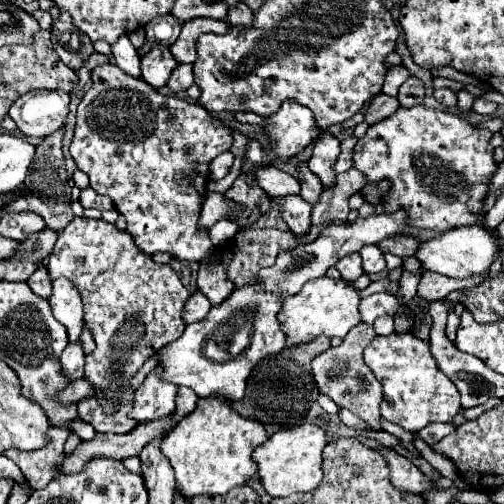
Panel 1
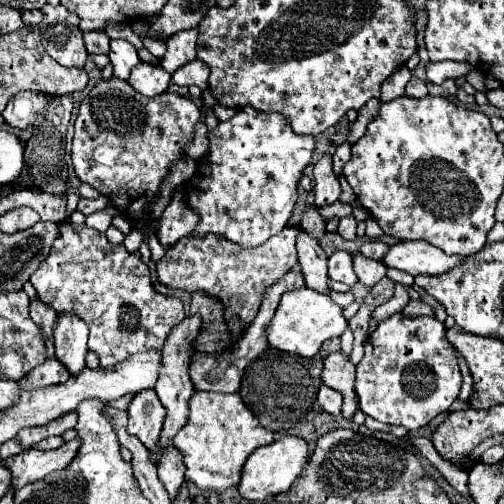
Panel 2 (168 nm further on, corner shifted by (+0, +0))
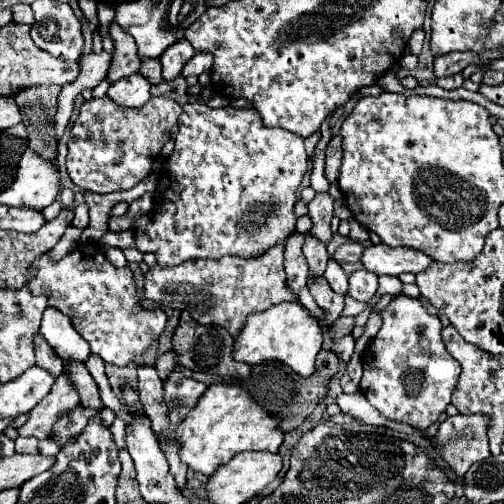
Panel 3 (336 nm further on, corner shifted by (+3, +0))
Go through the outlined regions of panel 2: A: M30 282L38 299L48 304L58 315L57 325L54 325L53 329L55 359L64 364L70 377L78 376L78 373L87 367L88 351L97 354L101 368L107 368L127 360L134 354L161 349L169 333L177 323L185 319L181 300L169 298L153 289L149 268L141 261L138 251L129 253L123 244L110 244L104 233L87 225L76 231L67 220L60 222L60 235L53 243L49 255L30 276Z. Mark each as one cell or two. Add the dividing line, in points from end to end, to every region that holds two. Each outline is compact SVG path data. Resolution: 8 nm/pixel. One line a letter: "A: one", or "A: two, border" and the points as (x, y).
A: two, border (58, 315), (64, 312), (74, 313), (88, 327), (87, 346), (89, 350)

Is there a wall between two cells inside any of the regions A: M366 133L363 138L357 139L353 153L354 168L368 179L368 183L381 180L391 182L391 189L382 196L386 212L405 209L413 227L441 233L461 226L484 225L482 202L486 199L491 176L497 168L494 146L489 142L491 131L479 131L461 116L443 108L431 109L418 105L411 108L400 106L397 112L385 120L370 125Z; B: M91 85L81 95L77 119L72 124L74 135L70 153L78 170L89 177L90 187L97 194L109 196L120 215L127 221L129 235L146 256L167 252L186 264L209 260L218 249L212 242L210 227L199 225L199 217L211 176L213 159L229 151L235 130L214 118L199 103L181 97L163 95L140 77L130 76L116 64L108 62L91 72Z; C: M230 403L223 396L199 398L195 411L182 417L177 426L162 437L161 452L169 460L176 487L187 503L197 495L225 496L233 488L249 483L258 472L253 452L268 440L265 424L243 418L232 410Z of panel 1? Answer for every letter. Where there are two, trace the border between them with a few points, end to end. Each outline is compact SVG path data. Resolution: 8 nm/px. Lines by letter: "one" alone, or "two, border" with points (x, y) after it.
A: one
B: one
C: one

